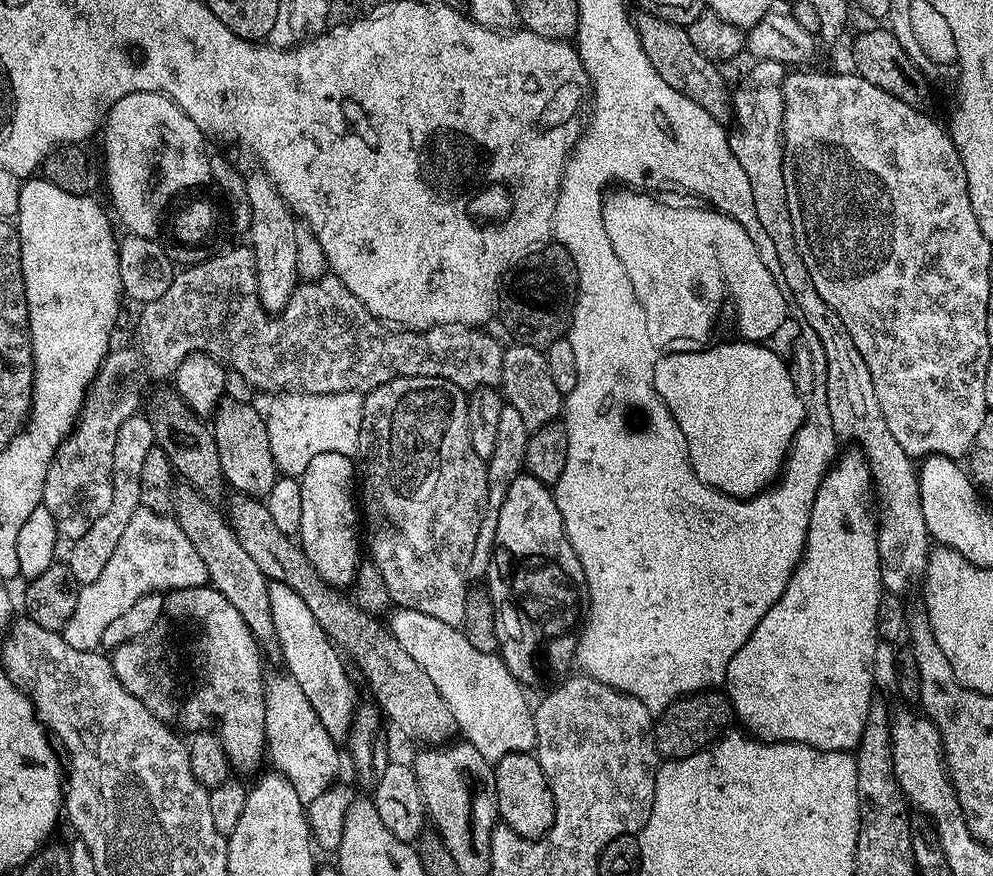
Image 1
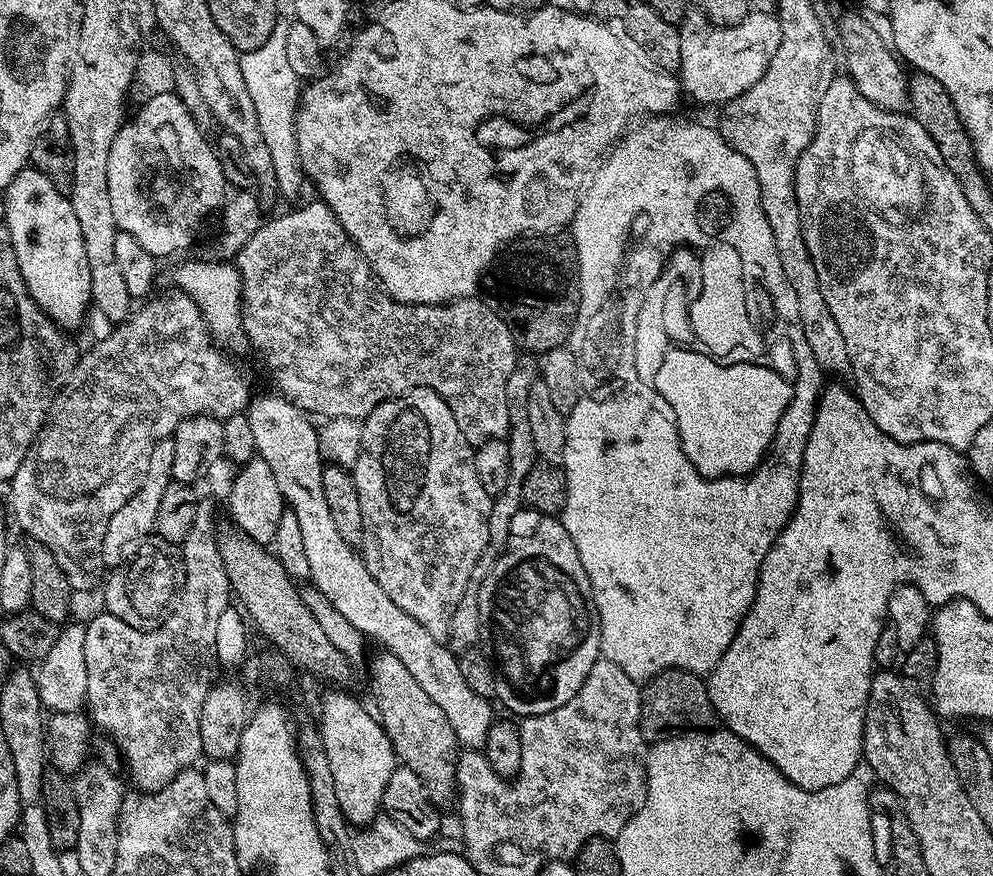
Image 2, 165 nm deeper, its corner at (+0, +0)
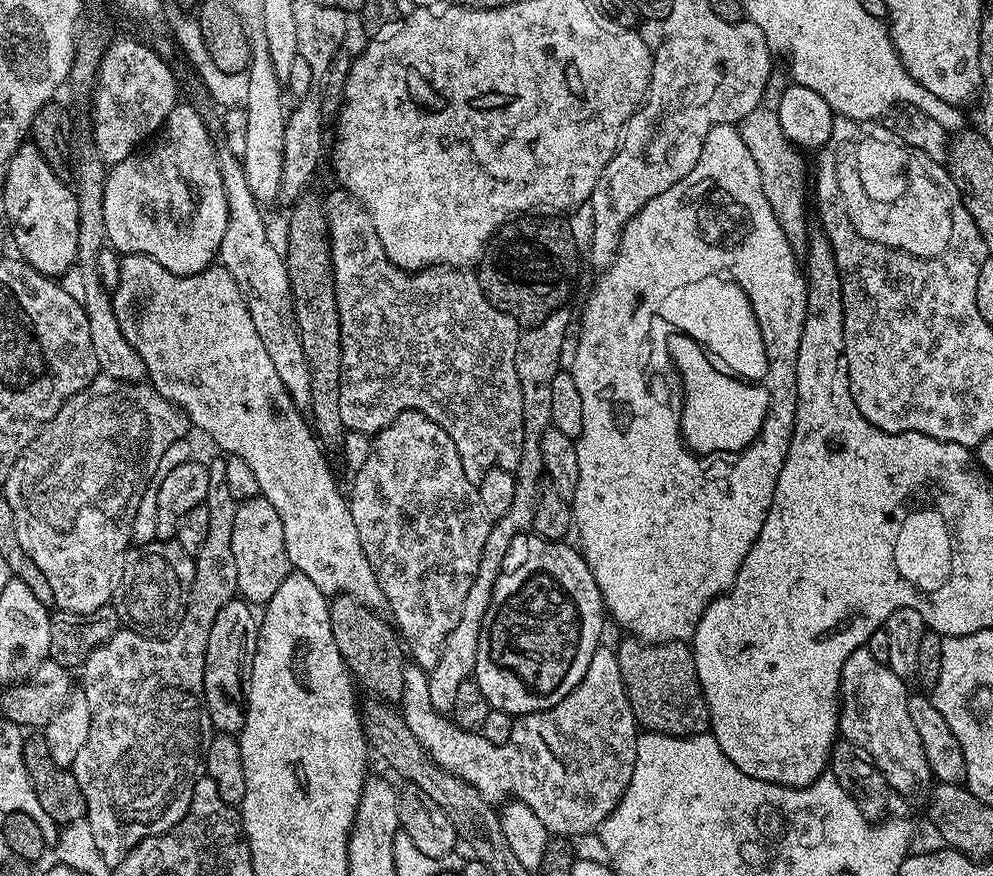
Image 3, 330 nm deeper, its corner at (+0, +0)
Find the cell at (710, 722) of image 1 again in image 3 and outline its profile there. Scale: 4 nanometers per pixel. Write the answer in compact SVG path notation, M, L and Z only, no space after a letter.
M624 638L614 651L630 706L641 729L667 736L702 736L709 731L708 707L698 682L698 670L691 647L683 640L650 644Z

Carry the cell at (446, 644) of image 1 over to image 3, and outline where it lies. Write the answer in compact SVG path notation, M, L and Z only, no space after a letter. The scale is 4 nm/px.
M128 254L121 259L118 286L111 293L111 298L114 314L118 318L118 326L122 330L122 334L126 334L126 342L130 342L130 346L134 346L134 350L142 358L151 387L155 388L158 394L162 394L162 398L166 398L181 409L188 417L191 427L193 429L201 428L224 451L224 454L242 458L242 462L246 462L246 466L250 466L250 470L254 470L254 478L260 487L260 495L268 499L270 506L274 506L274 510L278 510L278 518L282 518L282 534L286 534L286 554L290 558L293 569L306 574L306 578L310 578L310 582L314 582L314 586L318 586L318 590L322 590L329 598L347 594L353 596L358 602L362 602L362 606L373 610L383 609L386 601L382 594L382 586L378 586L376 572L370 566L370 562L362 550L362 542L358 542L358 526L354 526L354 518L350 514L350 506L345 493L344 496L340 493L340 488L336 485L335 478L332 477L332 468L328 465L327 458L324 457L326 452L321 441L310 427L309 421L305 417L305 421L300 417L303 416L301 409L297 408L291 397L288 396L282 378L278 376L278 370L274 368L274 361L270 358L270 354L250 318L250 310L246 306L243 294L238 290L238 282L234 282L234 278L222 266L209 266L193 276L179 276L166 270L166 266L162 266L154 258Z

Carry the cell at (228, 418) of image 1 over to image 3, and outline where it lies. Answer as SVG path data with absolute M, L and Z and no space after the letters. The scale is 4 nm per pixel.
M259 495L237 503L230 550L234 550L234 570L238 570L237 593L254 606L268 603L277 593L278 586L282 586L289 572L293 571L286 554L286 534L282 534L282 518L278 518L278 510L270 506L265 496Z

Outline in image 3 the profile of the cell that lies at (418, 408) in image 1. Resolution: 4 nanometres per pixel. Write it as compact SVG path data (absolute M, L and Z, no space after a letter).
M421 412L398 414L398 418L390 422L390 426L375 433L370 458L366 458L366 466L362 466L362 470L355 472L351 478L352 496L350 492L348 505L350 514L354 518L354 526L358 526L358 542L362 542L362 550L376 572L378 586L382 586L382 594L387 601L387 611L392 611L396 618L394 624L406 645L411 663L418 665L419 668L431 670L434 666L438 666L438 658L442 658L442 646L446 642L446 634L450 634L450 630L454 630L454 625L458 623L458 618L462 618L462 605L466 602L466 593L470 591L470 586L478 574L478 562L482 562L482 546L486 546L486 538L492 529L493 521L482 506L479 487L470 478L466 478L462 458L458 458L458 450L450 434L446 434L446 430L438 426L438 422L426 418L426 414Z

